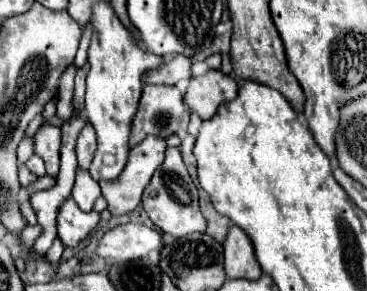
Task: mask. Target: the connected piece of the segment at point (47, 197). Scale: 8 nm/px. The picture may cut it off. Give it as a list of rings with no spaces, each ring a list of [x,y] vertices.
[[[78,118],[78,120],[70,120],[68,124],[62,126],[62,138],[60,148],[60,172],[56,176],[56,184],[48,190],[40,190],[40,192],[34,192],[30,196],[30,204],[32,204],[32,210],[36,212],[36,218],[38,218],[38,224],[42,228],[42,234],[36,238],[34,242],[34,252],[36,256],[44,256],[48,252],[48,248],[52,246],[52,240],[56,238],[56,214],[58,214],[58,206],[64,202],[71,195],[71,191],[75,181],[77,158],[75,153],[76,136],[80,134],[80,130],[84,128],[86,120],[84,118]]]

